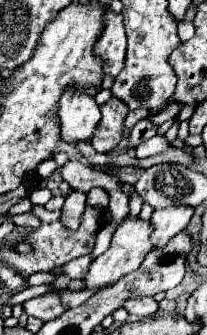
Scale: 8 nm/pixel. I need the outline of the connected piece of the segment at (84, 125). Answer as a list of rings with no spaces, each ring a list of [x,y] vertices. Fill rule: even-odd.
[[[67,86],[59,100],[59,118],[63,140],[75,144],[79,140],[91,140],[95,124],[101,120],[101,112],[91,94]]]

